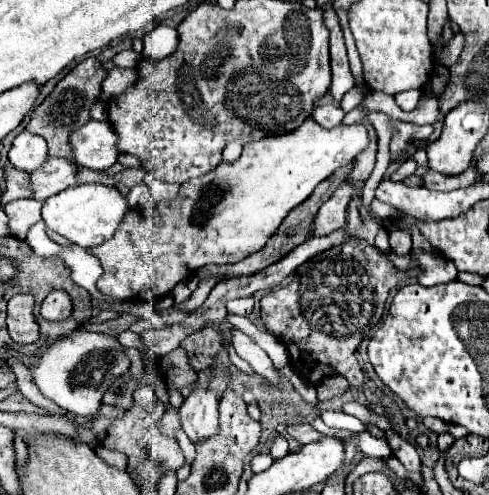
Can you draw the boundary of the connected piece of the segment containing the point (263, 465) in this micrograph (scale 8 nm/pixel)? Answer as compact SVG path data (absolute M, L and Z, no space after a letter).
M256 454L254 458L252 458L252 462L250 462L250 470L254 472L254 474L258 474L258 472L262 472L262 470L266 470L270 464L272 464L272 456L270 454Z

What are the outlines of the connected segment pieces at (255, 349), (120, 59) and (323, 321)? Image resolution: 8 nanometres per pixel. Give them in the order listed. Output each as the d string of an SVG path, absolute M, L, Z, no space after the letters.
M236 330L234 332L234 348L236 348L236 354L246 360L254 372L266 376L270 382L276 382L278 380L278 372L276 368L272 368L272 362L268 358L268 354L250 340L250 336L246 336L244 332Z
M124 50L114 56L114 64L118 68L136 68L138 62L140 62L140 54L134 50Z
M364 122L366 128L368 128L368 136L370 136L370 148L366 148L356 164L354 164L354 170L352 174L348 176L348 180L356 186L356 196L352 198L350 202L350 208L348 208L348 232L352 234L352 240L348 244L344 244L342 248L330 248L326 252L320 252L318 256L310 258L306 264L298 266L296 272L294 272L294 278L288 286L284 288L278 288L278 290L272 290L268 292L262 300L260 300L260 318L262 318L262 324L266 328L268 334L280 338L284 344L286 344L286 350L288 350L288 360L290 360L290 366L294 368L294 372L306 380L308 384L312 386L318 386L324 378L328 376L334 376L334 374L342 374L346 380L350 380L350 384L354 388L360 388L362 382L364 382L364 372L356 360L356 350L360 346L360 342L368 336L368 332L380 322L382 318L382 312L384 312L384 302L390 294L390 290L398 284L404 284L408 280L408 276L418 276L418 270L410 270L410 272L402 272L398 268L392 266L392 262L376 248L376 246L370 246L366 240L358 238L356 236L356 230L360 228L360 214L358 214L358 202L360 202L360 190L362 190L362 184L364 180L372 174L374 170L374 162L376 162L376 130L370 122Z

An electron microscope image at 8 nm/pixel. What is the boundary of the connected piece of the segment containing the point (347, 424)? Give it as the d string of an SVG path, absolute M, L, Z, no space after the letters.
M325 411L320 415L325 425L350 432L365 432L364 424L356 417L341 411Z

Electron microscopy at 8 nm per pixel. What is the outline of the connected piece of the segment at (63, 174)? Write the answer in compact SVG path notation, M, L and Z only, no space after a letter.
M48 158L40 168L30 172L34 200L46 200L76 184L76 166L66 158Z

